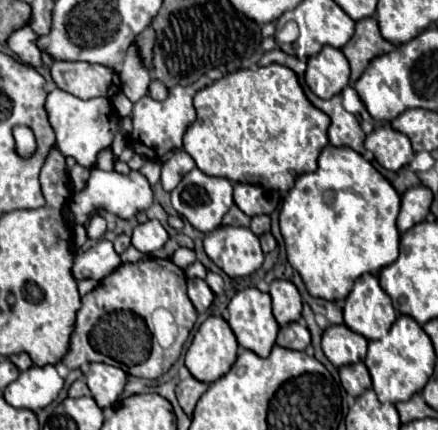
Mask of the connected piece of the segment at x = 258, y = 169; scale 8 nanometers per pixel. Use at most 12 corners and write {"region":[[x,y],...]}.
{"region":[[279,63],[197,91],[205,175],[287,195],[331,119]]}

